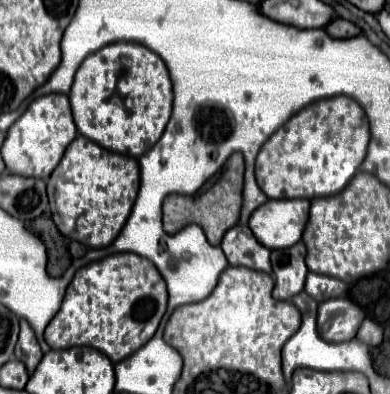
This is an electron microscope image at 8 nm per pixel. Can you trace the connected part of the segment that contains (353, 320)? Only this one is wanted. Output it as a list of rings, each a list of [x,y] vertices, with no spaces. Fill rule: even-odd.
[[[332,298],[318,304],[318,332],[326,342],[346,342],[356,336],[366,312],[348,298]]]

